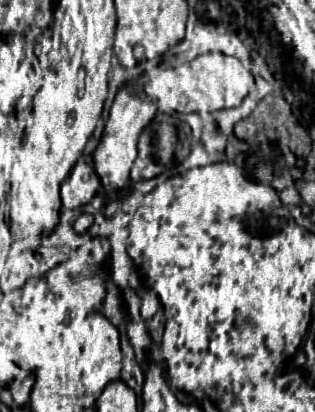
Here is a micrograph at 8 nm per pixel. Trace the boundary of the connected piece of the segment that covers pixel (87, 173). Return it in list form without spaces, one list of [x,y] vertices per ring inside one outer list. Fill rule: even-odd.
[[[77,161],[69,177],[61,183],[61,199],[65,209],[79,209],[91,201],[95,191],[99,191],[101,181],[95,169],[83,161]]]

